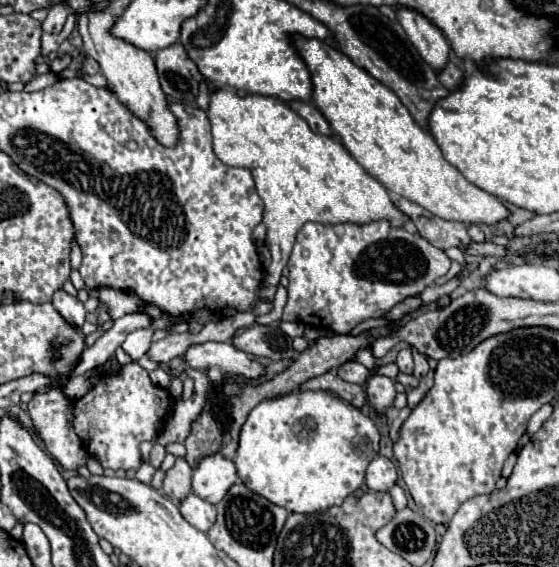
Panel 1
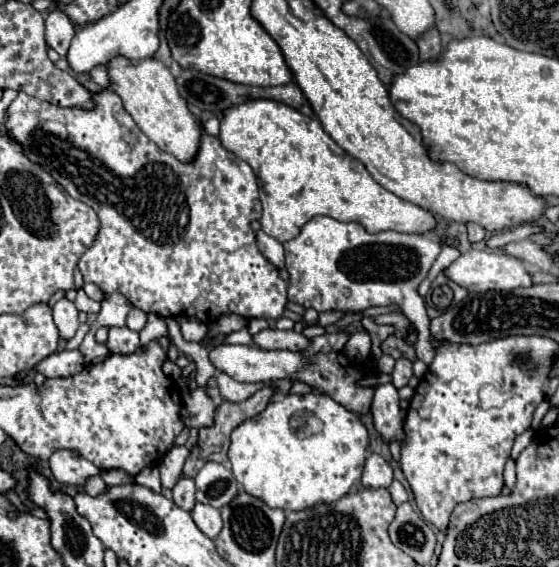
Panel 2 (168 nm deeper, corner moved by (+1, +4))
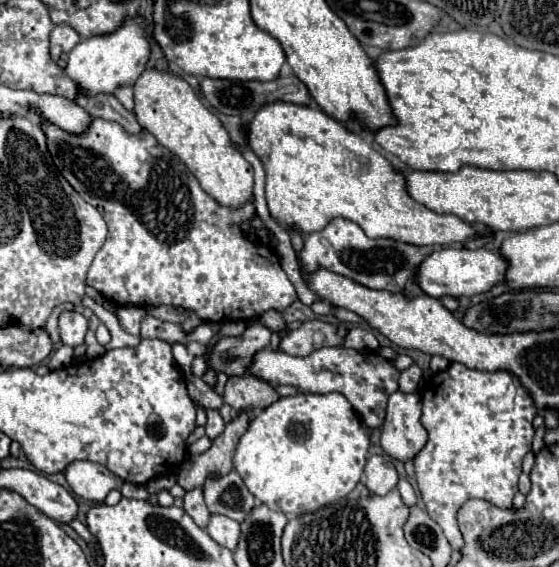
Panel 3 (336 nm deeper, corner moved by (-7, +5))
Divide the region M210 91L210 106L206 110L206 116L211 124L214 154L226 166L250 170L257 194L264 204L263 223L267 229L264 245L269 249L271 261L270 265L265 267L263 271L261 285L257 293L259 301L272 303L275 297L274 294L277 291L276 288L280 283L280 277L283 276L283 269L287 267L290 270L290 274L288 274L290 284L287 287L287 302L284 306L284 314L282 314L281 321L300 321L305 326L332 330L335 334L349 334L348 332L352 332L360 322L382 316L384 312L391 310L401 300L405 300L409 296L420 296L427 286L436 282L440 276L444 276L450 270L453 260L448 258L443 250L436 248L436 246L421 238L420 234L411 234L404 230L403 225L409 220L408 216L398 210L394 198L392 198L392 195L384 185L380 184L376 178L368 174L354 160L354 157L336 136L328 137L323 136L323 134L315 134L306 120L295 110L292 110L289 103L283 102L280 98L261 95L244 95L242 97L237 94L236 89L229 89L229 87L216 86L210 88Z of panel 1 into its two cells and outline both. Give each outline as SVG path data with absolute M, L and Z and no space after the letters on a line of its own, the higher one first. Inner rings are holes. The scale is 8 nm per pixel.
M216 86L210 88L210 91L210 106L206 110L206 116L211 124L214 154L226 166L250 170L257 194L264 204L263 223L267 229L264 245L269 249L271 261L263 271L257 293L259 301L273 302L280 277L283 276L283 269L287 267L290 253L292 253L296 235L307 222L368 223L385 219L392 223L392 226L403 227L409 220L406 214L398 210L394 198L384 185L354 160L340 139L336 136L315 134L306 120L292 110L289 103L273 96L244 95L242 97L237 94L236 89L229 89L229 87Z
M385 219L368 223L307 222L296 235L288 259L290 284L287 287L287 302L281 321L300 321L305 326L332 330L335 334L349 334L360 322L382 316L401 300L409 296L420 296L427 286L450 270L452 262L443 250L421 238L420 234L411 234L404 227L392 226Z

